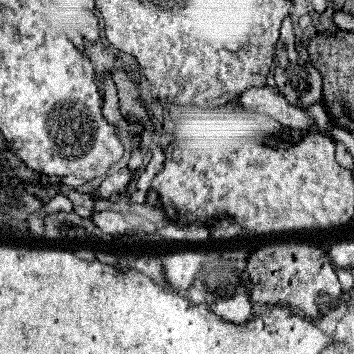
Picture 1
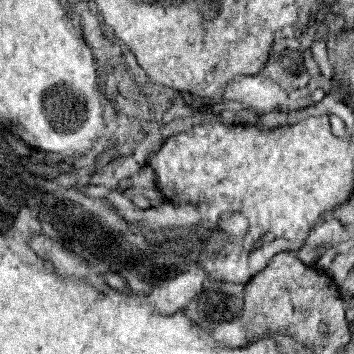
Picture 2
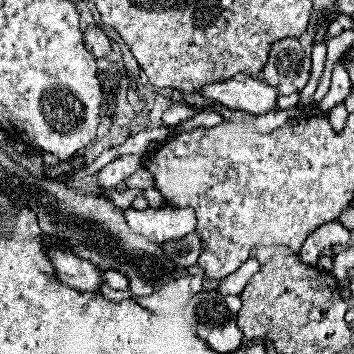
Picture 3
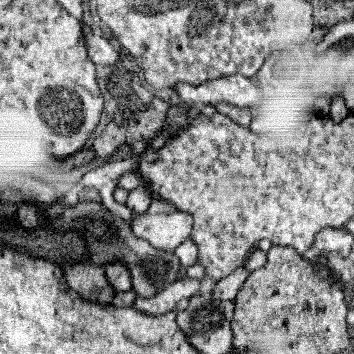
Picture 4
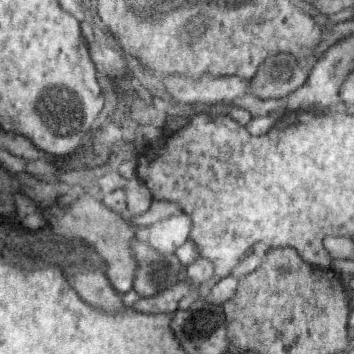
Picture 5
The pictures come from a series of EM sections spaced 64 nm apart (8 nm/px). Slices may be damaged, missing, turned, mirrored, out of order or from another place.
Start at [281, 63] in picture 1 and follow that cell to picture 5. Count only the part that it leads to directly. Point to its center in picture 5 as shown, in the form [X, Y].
[281, 75]

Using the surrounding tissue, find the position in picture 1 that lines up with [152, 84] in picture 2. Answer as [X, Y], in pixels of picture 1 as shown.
[154, 103]

